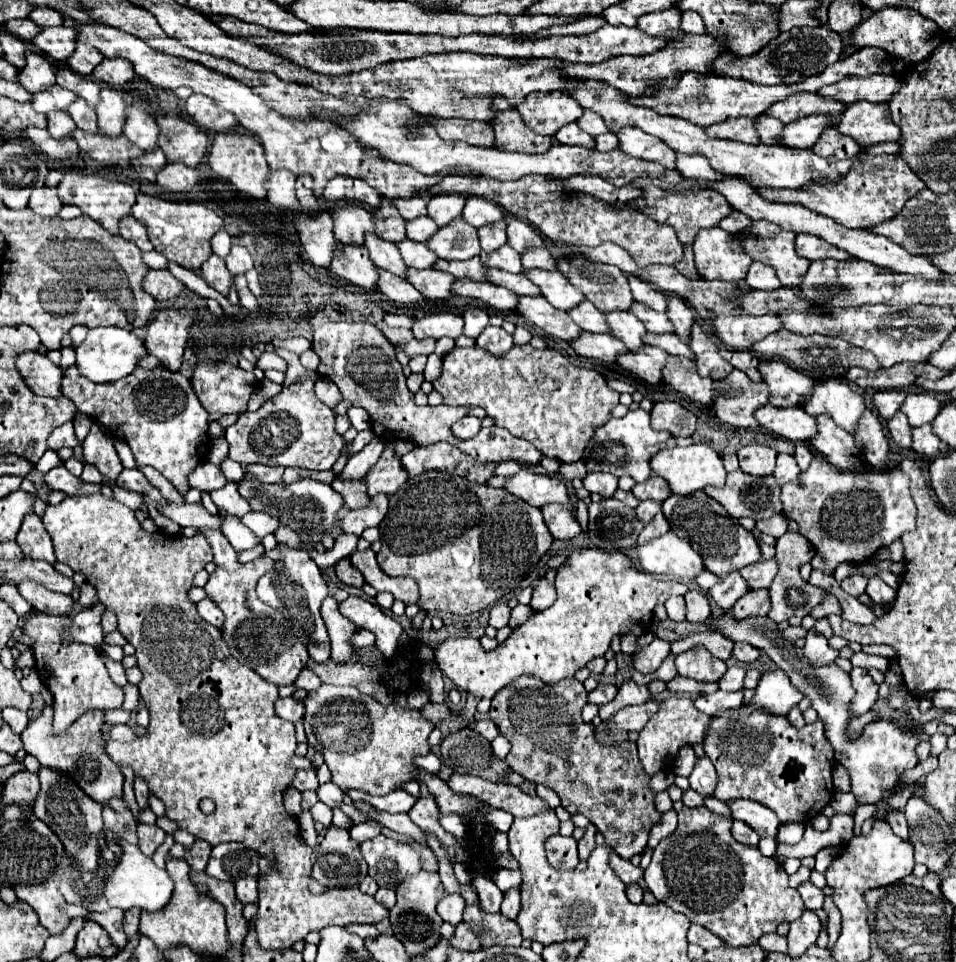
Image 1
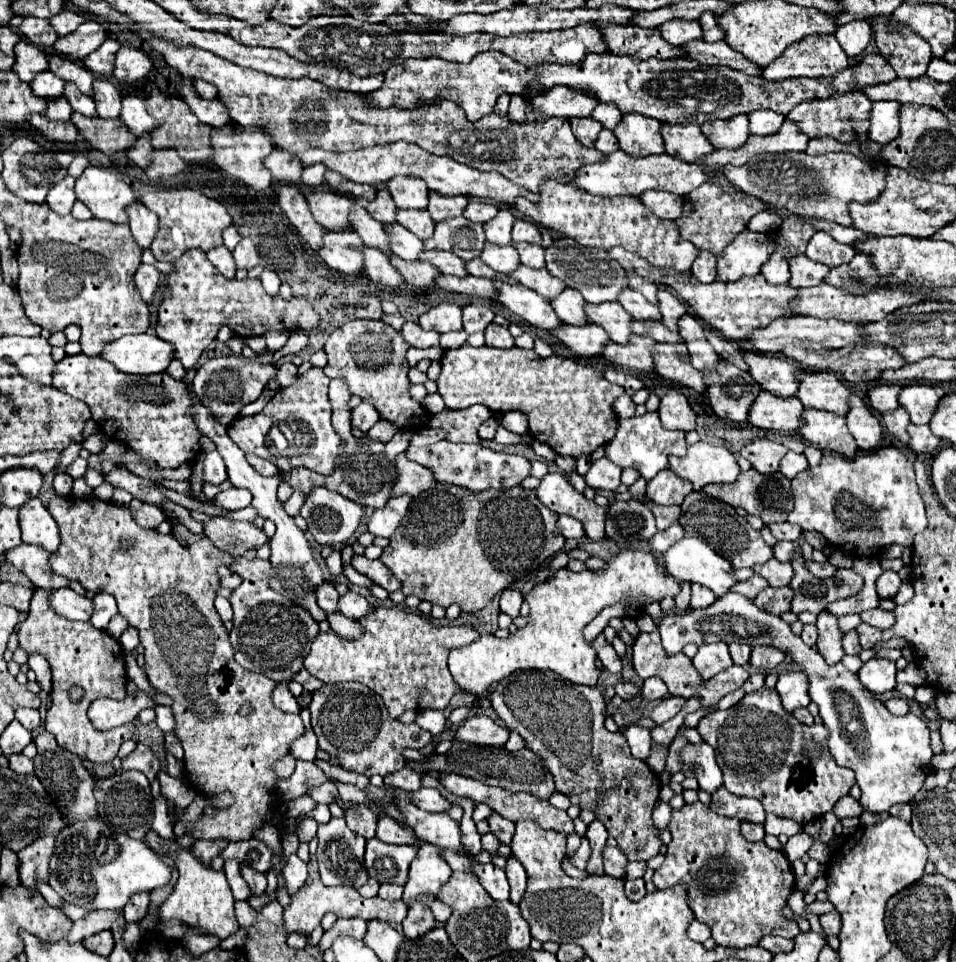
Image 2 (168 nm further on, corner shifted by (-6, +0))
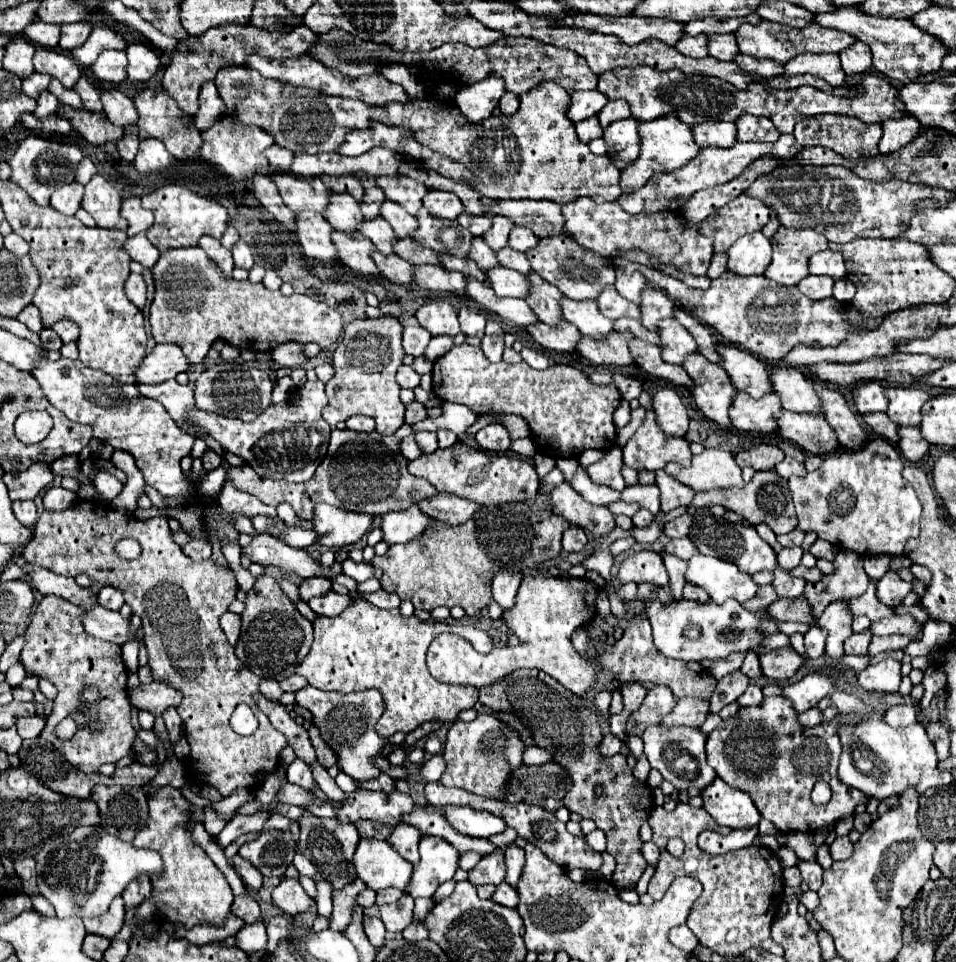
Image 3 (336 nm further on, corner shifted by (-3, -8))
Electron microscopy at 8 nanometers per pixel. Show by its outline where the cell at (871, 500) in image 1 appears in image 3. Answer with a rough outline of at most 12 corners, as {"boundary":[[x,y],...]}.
{"boundary":[[882,438],[788,480],[798,530],[902,556],[922,504]]}

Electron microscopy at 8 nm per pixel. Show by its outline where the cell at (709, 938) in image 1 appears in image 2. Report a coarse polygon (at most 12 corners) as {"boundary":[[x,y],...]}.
{"boundary":[[693,920],[687,928],[687,936],[695,942],[711,938],[703,922]]}

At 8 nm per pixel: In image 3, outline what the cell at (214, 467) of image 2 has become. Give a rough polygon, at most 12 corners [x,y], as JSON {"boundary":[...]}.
{"boundary":[[206,450],[202,456],[204,470],[220,468],[222,458],[214,450]]}

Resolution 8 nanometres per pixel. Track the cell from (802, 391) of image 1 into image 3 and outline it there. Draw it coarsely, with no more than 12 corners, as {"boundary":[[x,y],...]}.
{"boundary":[[718,344],[732,384],[754,398],[772,392],[768,364]]}

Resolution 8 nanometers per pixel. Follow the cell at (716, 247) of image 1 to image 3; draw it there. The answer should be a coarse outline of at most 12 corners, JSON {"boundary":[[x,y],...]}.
{"boundary":[[750,232],[728,250],[728,270],[762,274],[770,240]]}

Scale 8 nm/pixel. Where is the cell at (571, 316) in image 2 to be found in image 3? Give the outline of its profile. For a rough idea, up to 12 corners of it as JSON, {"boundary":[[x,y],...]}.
{"boundary":[[528,274],[532,292],[526,302],[538,320],[552,326],[564,320],[560,300],[564,294]]}

